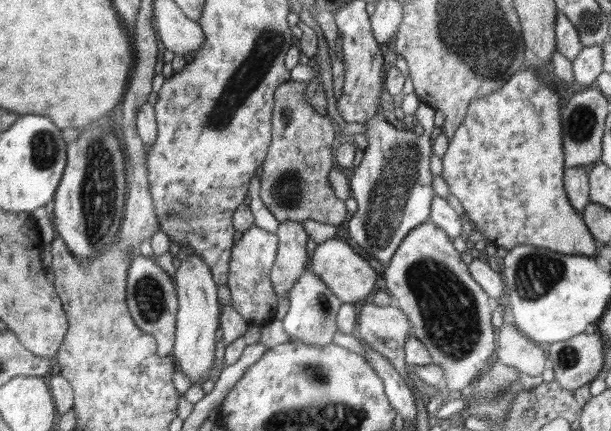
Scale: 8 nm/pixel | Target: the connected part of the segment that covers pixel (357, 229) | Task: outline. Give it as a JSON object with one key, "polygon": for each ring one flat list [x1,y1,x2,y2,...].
{"polygon":[[379,109,373,118,365,121,365,137,368,139,369,148,364,152,359,167,349,172,351,195,357,201,358,208,347,225,349,227,347,232,367,255,384,264,391,261,393,254,411,229,429,221,431,202,436,195,431,185,434,176,430,171,430,158,433,155,432,133,424,131,421,136,417,136,415,131,398,131,381,115,381,111,382,109]]}

